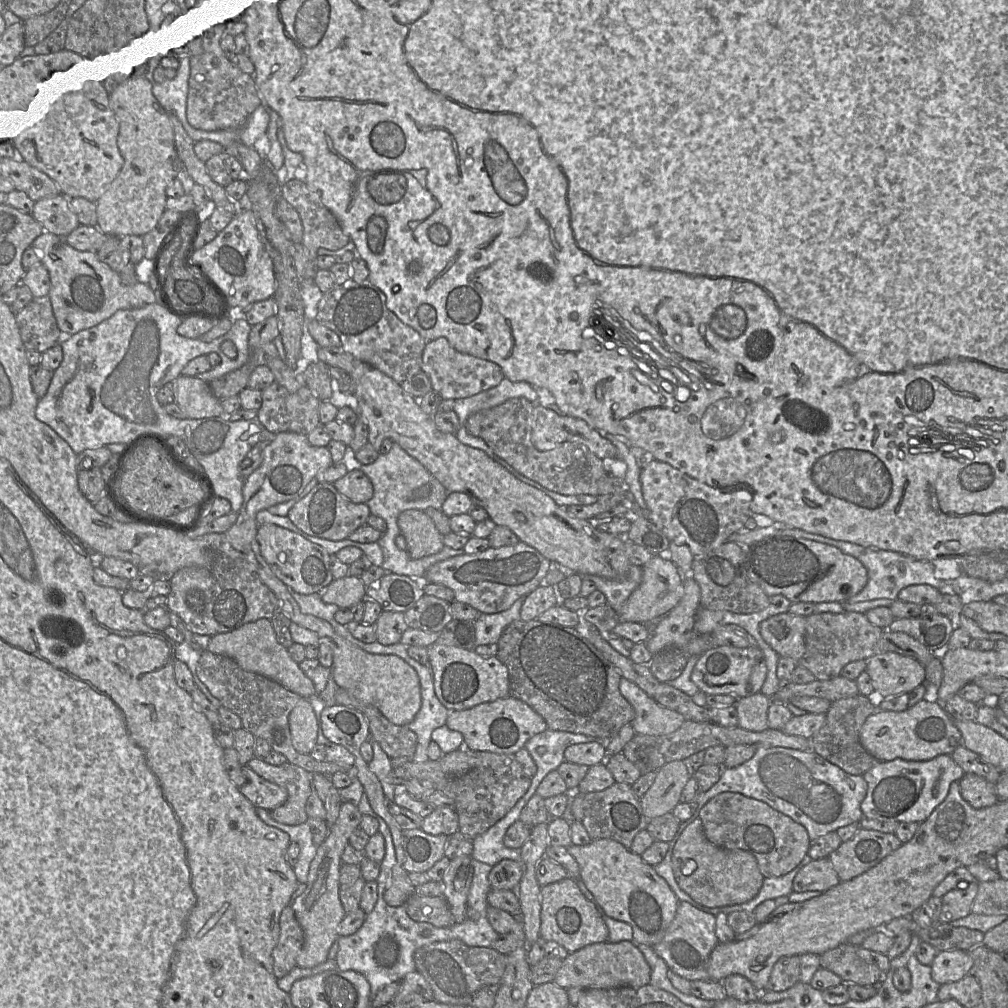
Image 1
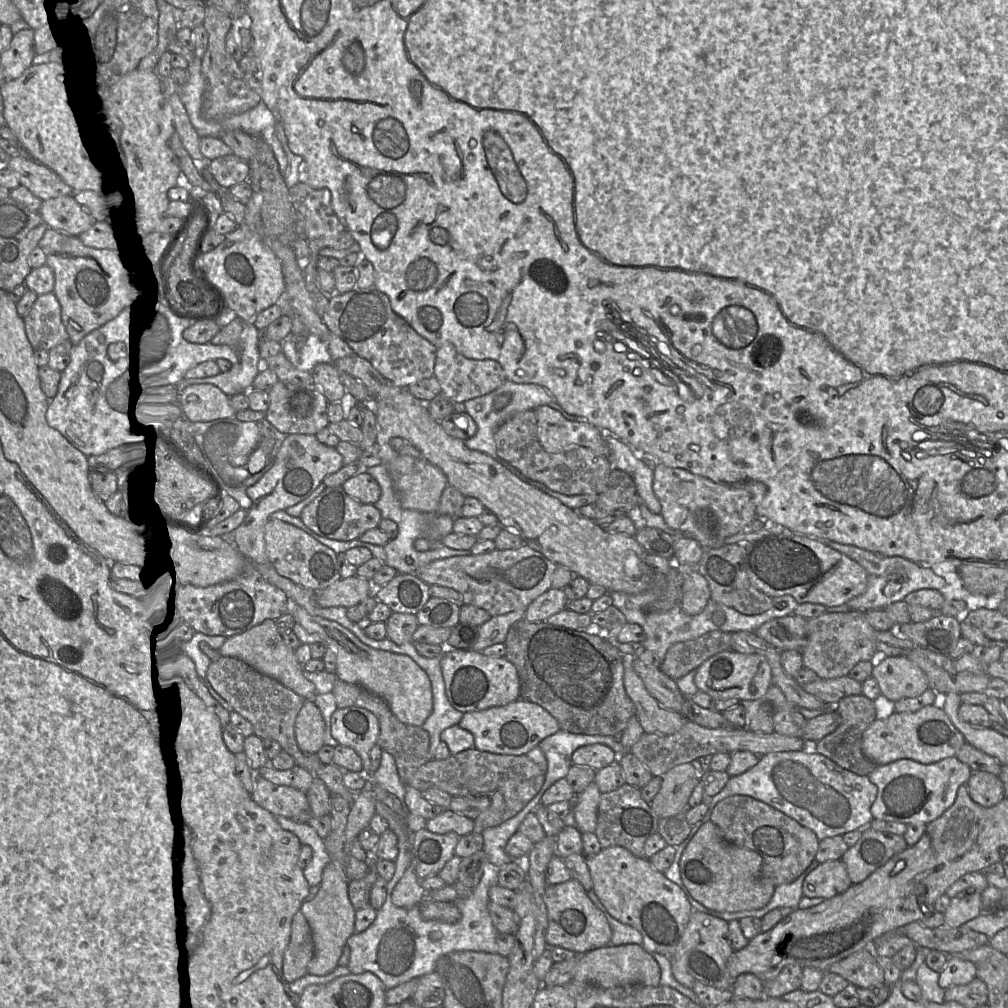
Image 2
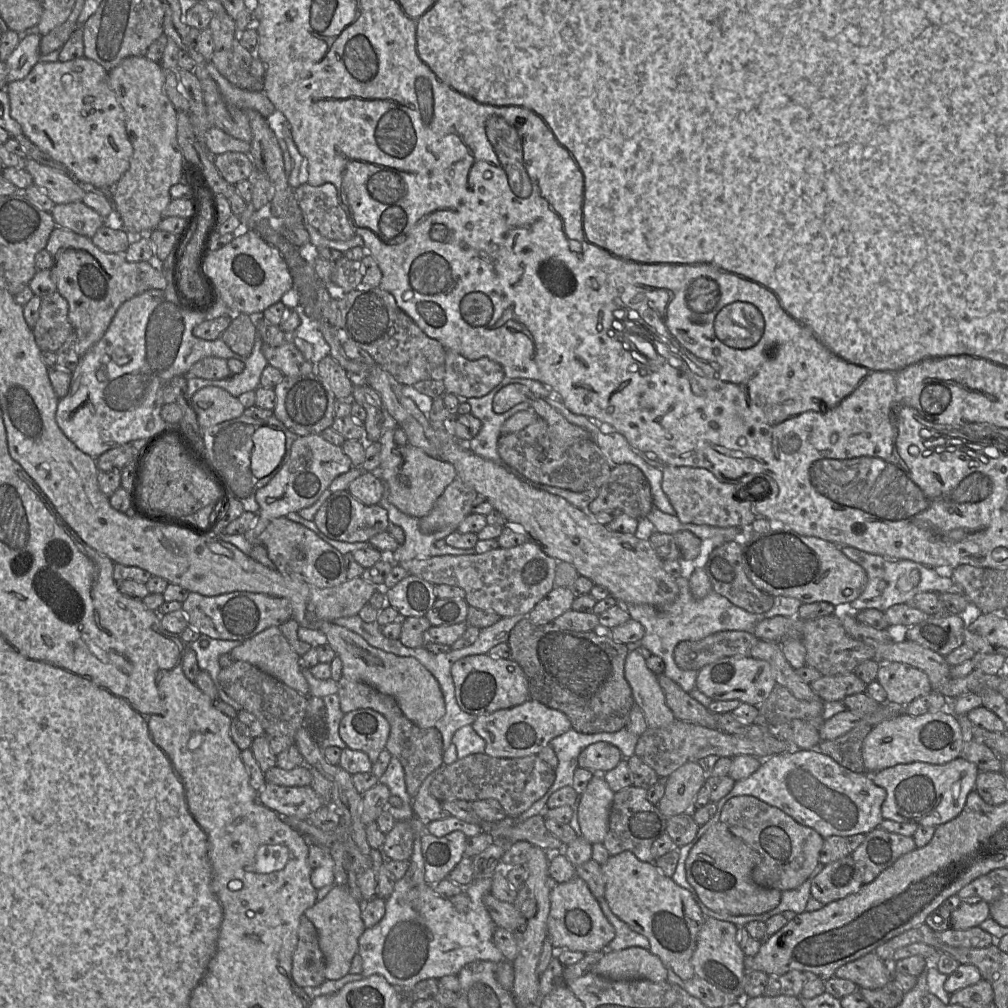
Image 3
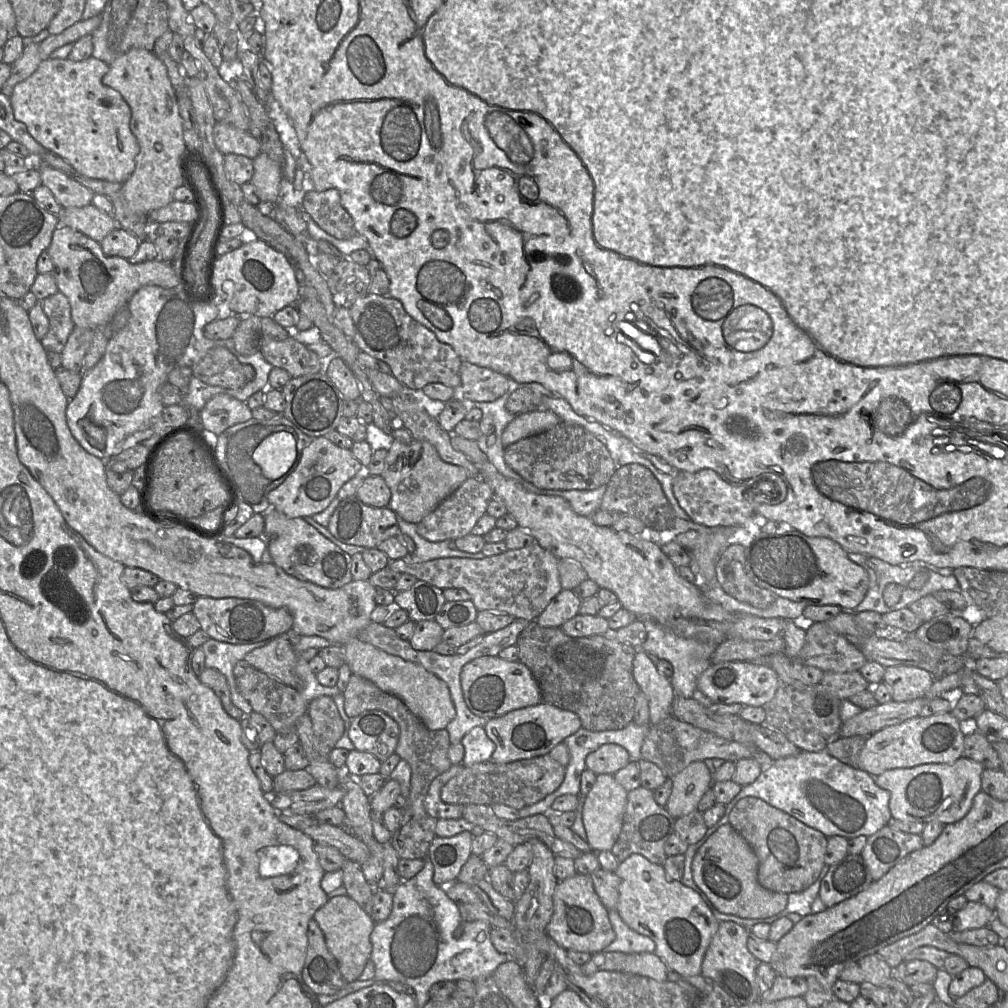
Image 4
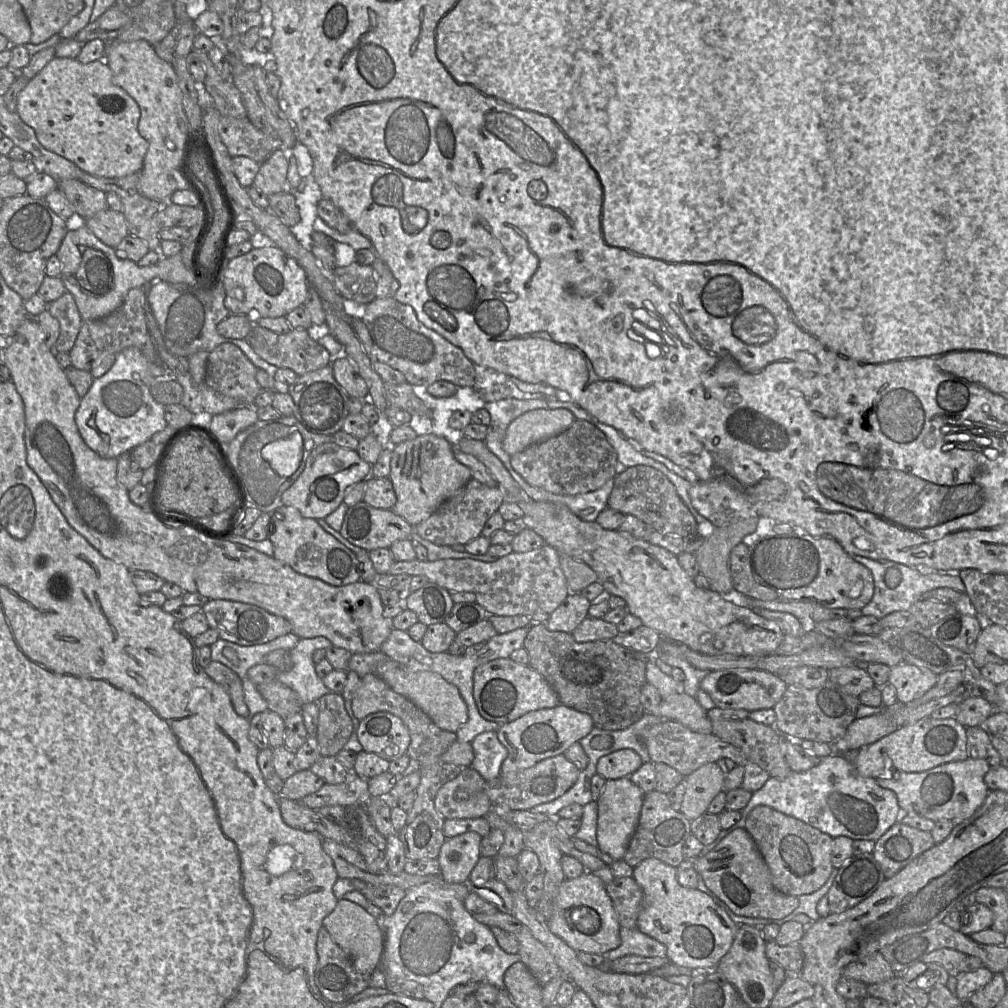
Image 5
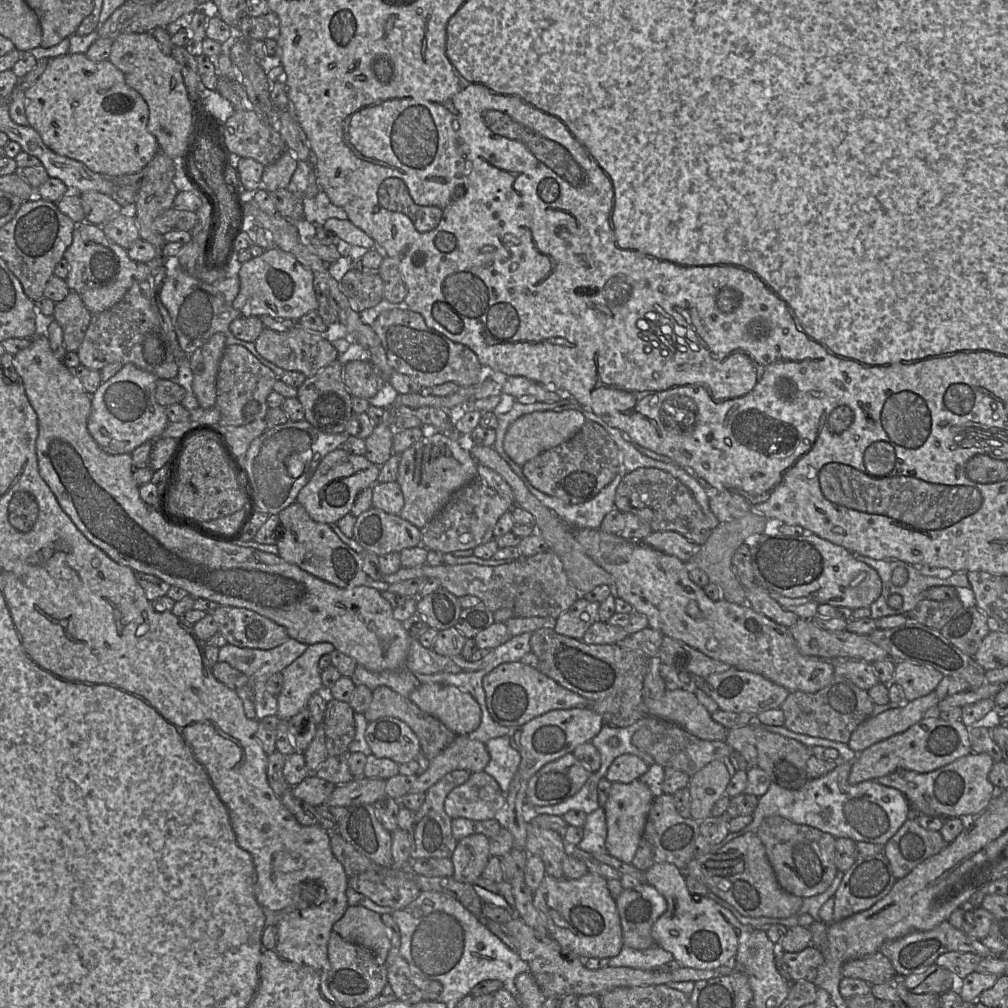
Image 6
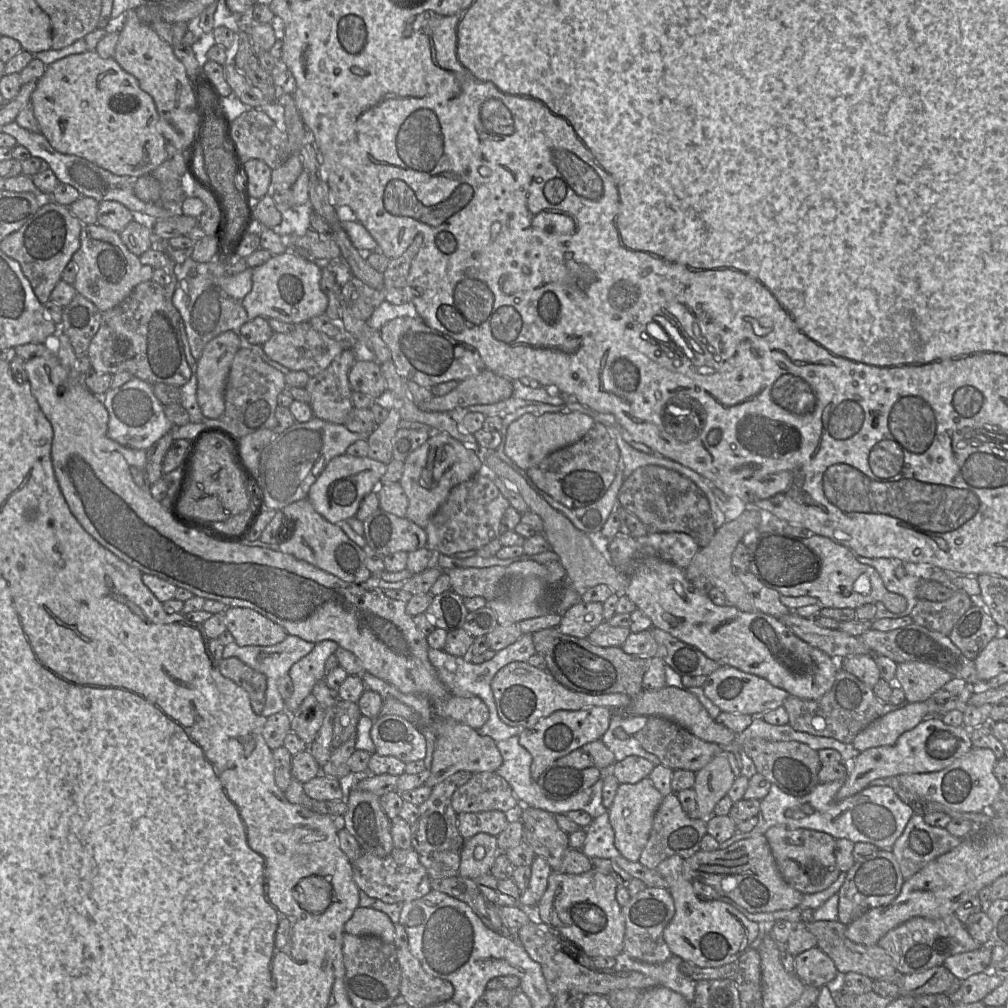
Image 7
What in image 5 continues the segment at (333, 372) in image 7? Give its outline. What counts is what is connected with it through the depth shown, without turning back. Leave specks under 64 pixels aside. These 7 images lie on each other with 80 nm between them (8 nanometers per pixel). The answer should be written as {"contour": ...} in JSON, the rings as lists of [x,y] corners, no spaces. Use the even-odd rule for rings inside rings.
{"contour":[[[331,365],[298,376],[296,381],[289,385],[288,394],[295,404],[293,417],[308,432],[332,436],[342,430],[343,423],[349,415],[349,395],[336,381]]]}

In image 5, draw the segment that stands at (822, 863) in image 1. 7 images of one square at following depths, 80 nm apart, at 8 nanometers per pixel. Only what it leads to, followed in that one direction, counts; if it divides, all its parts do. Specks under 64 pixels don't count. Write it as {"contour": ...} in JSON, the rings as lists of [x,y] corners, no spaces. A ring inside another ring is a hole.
{"contour":[[[872,853],[853,854],[837,869],[826,896],[831,914],[841,913],[871,896],[886,879]]]}

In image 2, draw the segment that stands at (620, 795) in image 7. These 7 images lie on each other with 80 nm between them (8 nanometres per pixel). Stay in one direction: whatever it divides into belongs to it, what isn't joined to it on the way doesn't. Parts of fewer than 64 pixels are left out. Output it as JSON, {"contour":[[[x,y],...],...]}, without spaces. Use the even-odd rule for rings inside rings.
{"contour":[[[592,782],[581,793],[576,794],[572,801],[576,828],[580,833],[595,832],[601,794],[597,785]]]}

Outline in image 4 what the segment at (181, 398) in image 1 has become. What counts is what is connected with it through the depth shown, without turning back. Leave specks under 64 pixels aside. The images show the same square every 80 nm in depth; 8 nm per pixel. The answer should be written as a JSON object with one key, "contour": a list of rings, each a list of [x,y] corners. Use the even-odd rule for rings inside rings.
{"contour":[[[227,394],[215,395],[200,410],[202,426],[210,437],[252,418],[252,410],[245,402]]]}

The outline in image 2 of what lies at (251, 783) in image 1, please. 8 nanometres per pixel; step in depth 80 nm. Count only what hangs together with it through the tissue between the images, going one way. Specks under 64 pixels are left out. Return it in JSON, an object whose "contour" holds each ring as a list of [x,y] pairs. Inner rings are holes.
{"contour":[[[256,775],[252,800],[275,816],[297,820],[309,812],[306,793],[284,785],[276,785]]]}

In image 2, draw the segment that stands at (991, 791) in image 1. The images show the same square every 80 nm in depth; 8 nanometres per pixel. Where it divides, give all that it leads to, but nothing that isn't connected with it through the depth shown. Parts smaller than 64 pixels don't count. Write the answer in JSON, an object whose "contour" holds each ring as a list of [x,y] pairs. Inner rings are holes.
{"contour":[[[972,771],[966,783],[970,798],[983,807],[991,807],[1005,798],[999,776],[985,771]]]}

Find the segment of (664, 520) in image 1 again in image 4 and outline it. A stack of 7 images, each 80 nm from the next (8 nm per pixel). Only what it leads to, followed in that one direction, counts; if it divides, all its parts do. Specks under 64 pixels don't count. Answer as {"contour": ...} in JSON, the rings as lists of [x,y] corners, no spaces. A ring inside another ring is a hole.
{"contour":[[[712,469],[677,471],[673,476],[672,490],[689,519],[707,527],[741,526],[753,516],[756,507],[767,500],[760,498],[753,486],[732,485]]]}

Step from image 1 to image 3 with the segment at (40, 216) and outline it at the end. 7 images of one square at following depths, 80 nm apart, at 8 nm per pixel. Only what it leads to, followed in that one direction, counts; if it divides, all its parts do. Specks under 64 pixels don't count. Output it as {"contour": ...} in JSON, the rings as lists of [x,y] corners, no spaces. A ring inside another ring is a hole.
{"contour":[[[82,201],[55,204],[50,213],[57,226],[89,238],[104,224],[104,218]]]}

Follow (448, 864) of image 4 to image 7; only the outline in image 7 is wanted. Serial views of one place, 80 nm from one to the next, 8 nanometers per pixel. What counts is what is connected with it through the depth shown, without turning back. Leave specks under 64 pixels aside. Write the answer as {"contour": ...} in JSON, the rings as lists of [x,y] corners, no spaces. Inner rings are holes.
{"contour":[[[479,833],[465,840],[460,849],[459,876],[476,879],[490,873],[491,867],[501,853],[495,836]]]}

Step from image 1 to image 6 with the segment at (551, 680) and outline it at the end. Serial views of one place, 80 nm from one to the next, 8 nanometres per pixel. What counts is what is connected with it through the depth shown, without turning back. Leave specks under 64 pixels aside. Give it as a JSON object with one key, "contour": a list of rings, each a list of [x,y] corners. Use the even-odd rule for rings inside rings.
{"contour":[[[550,627],[532,632],[530,646],[538,658],[538,670],[562,687],[590,700],[586,708],[597,712],[604,725],[628,727],[648,716],[644,714],[643,683],[651,658],[645,654],[626,650],[618,644],[586,644],[558,634]]]}

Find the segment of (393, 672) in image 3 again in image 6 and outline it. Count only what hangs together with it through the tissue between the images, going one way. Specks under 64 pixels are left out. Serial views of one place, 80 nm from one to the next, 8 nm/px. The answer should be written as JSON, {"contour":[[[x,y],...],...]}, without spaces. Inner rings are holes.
{"contour":[[[420,683],[408,698],[456,735],[467,735],[481,723],[480,705],[469,693],[455,686]]]}

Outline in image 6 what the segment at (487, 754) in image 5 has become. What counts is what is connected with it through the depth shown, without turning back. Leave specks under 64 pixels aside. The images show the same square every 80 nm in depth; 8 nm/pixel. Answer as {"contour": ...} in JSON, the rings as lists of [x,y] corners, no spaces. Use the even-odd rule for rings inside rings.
{"contour":[[[507,736],[490,739],[485,745],[490,761],[484,772],[491,775],[506,793],[519,768],[521,755],[511,747]]]}

